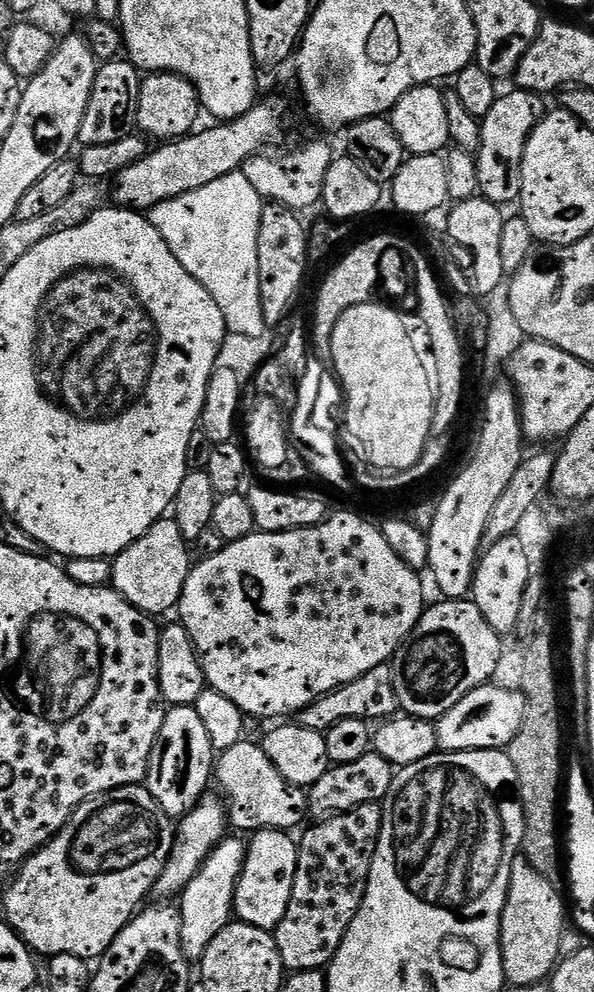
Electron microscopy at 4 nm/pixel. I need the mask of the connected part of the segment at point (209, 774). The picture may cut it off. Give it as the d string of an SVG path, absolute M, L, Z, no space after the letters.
M172 706L165 711L160 736L156 740L156 751L148 766L146 787L173 818L182 818L194 810L196 803L209 791L208 783L214 780L214 749L206 725L198 718L194 706Z

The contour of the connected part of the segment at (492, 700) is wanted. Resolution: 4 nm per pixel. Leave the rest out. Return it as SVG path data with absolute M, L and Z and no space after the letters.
M489 682L475 688L454 710L450 710L435 721L439 751L441 752L477 752L483 748L493 750L507 749L508 744L522 730L522 722L528 717L528 700L523 691L511 692L508 688L499 688L496 682Z

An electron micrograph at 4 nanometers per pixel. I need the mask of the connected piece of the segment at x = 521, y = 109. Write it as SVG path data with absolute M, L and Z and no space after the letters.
M511 90L497 95L490 114L480 120L482 138L480 149L474 153L478 166L479 195L492 204L515 205L522 194L522 158L526 158L526 142L538 126L540 119L546 115L545 97L535 92Z

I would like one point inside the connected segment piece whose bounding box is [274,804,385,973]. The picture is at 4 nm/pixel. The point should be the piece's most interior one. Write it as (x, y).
(335, 856)

